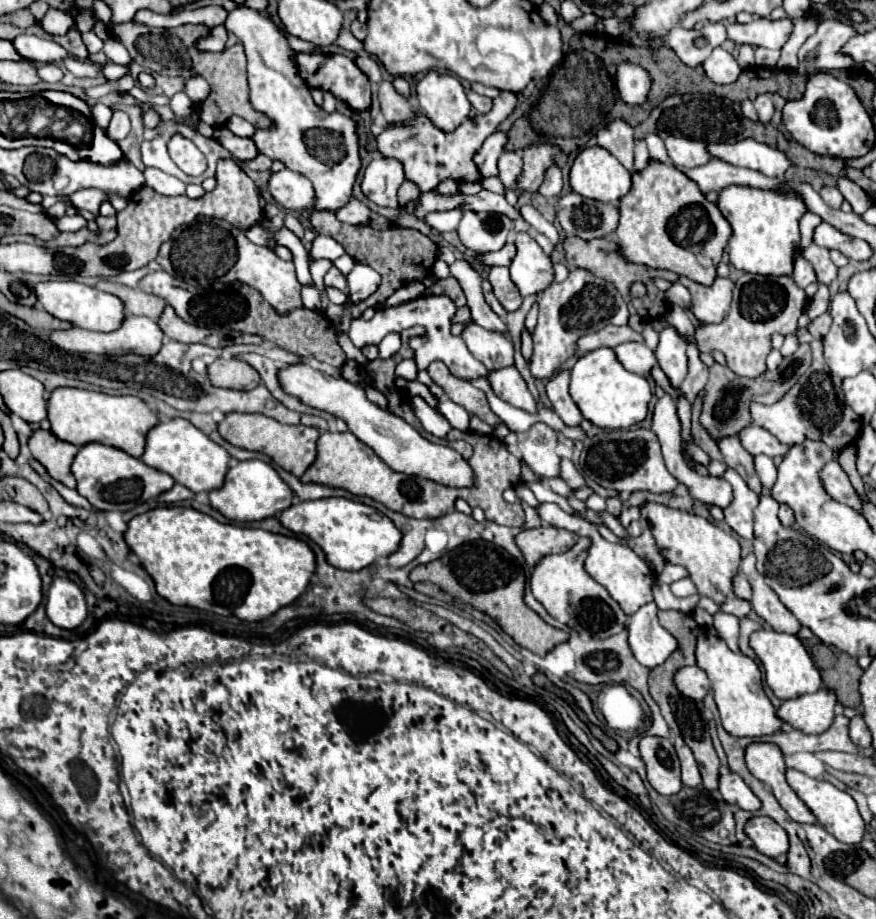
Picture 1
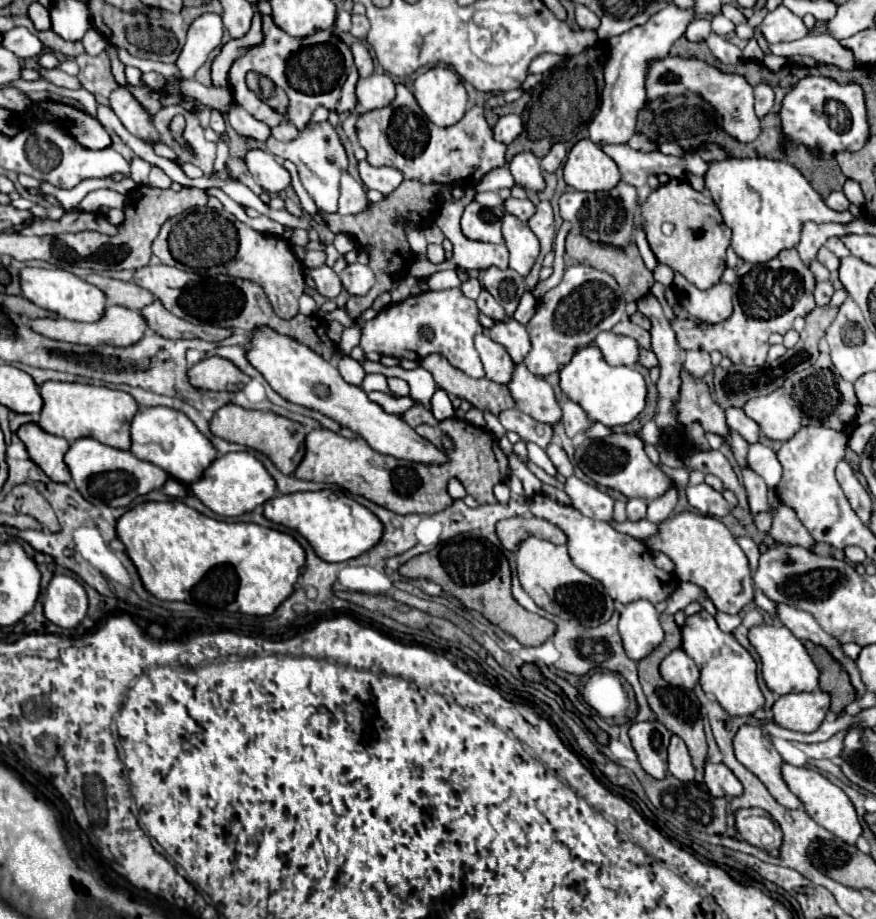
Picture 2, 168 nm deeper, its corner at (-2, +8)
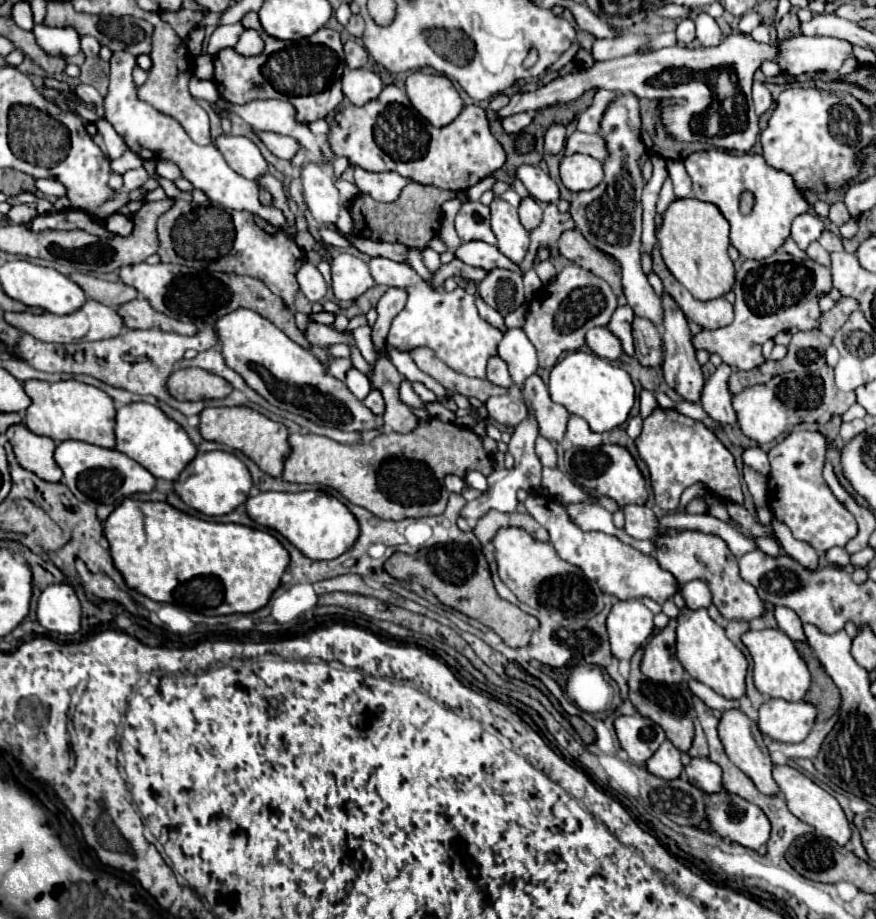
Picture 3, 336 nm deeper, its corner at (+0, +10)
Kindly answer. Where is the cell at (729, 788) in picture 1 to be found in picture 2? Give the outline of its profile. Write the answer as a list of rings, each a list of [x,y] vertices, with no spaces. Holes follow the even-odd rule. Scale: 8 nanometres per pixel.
[[[706,764],[704,766],[704,784],[712,796],[722,796],[722,798],[730,800],[730,798],[742,794],[742,784],[724,764]]]

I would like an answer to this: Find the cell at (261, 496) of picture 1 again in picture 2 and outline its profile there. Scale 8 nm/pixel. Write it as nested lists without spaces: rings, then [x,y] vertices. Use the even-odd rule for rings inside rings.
[[[230,452],[230,454],[218,456],[202,472],[202,478],[192,482],[188,488],[214,514],[228,516],[228,518],[250,512],[256,506],[262,506],[266,500],[270,500],[276,494],[276,482],[266,472],[262,462],[256,460],[250,452]]]

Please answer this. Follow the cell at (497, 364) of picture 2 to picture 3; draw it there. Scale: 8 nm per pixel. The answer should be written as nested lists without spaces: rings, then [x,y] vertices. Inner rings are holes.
[[[490,356],[490,360],[488,360],[488,380],[494,382],[496,386],[504,386],[504,388],[510,388],[514,384],[510,374],[508,374],[508,366],[500,356]]]

